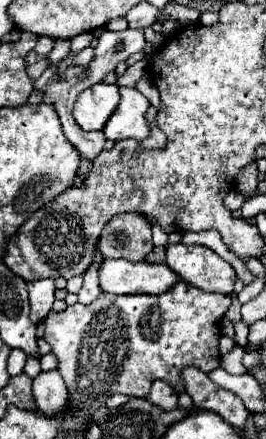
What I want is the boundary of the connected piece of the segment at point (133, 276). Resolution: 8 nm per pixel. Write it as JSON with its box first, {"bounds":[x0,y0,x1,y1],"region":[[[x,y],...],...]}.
{"bounds":[99,259,179,295],"region":[[[103,259],[99,265],[99,285],[105,293],[131,295],[131,293],[165,293],[179,277],[167,267],[157,263],[131,263],[125,259]]]}

